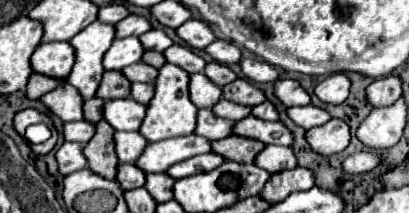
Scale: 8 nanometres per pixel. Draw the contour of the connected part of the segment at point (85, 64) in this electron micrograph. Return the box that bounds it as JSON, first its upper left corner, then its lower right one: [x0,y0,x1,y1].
[66,21,114,99]

